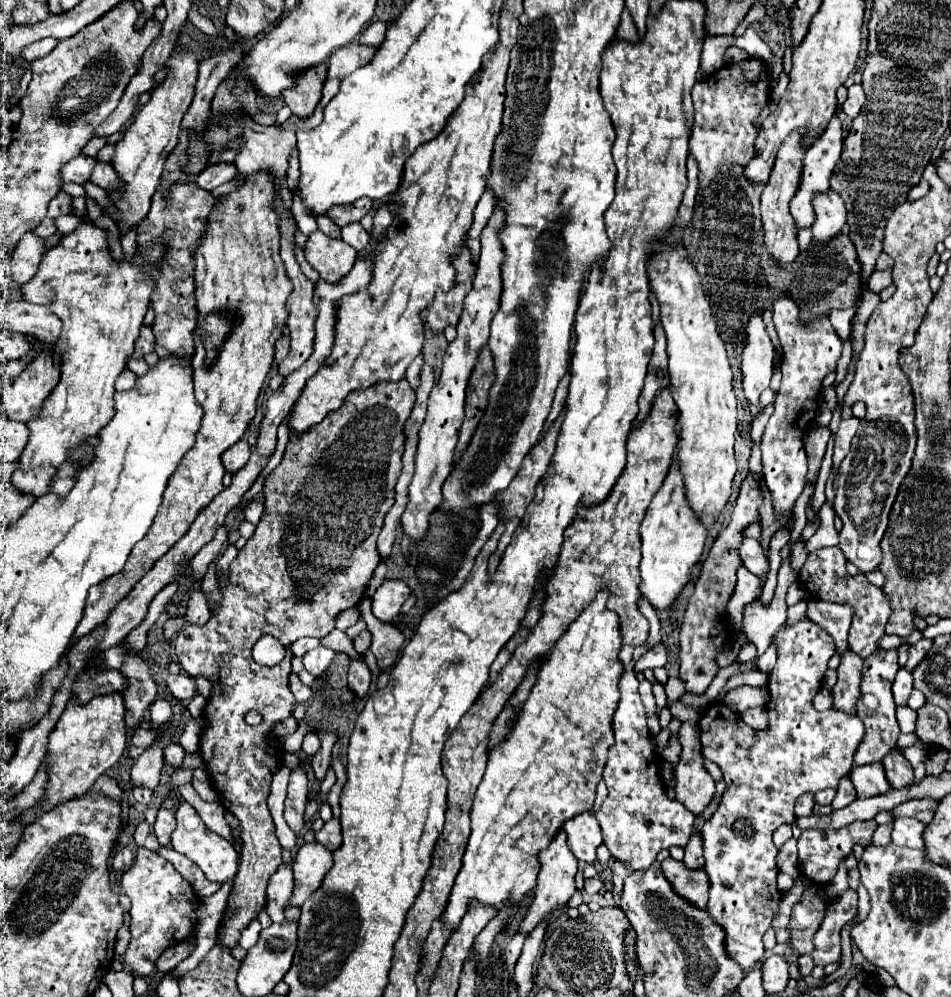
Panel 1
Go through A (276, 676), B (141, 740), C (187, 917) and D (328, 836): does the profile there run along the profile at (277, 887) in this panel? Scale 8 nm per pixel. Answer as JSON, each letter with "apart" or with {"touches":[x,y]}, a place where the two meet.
{"A":{"touches":[268,882]},"B":"apart","C":"apart","D":"apart"}

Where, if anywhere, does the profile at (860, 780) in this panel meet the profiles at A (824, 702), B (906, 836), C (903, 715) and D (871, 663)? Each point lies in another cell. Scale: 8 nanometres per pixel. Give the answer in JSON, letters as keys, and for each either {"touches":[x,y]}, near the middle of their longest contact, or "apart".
{"A":"apart","B":"apart","C":"apart","D":{"touches":[866,763]}}

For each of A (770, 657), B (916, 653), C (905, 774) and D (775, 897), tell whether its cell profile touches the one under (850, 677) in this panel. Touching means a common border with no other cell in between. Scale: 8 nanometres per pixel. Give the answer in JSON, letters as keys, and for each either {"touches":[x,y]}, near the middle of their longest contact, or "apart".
{"A":"apart","B":"apart","C":"apart","D":{"touches":[844,711]}}

